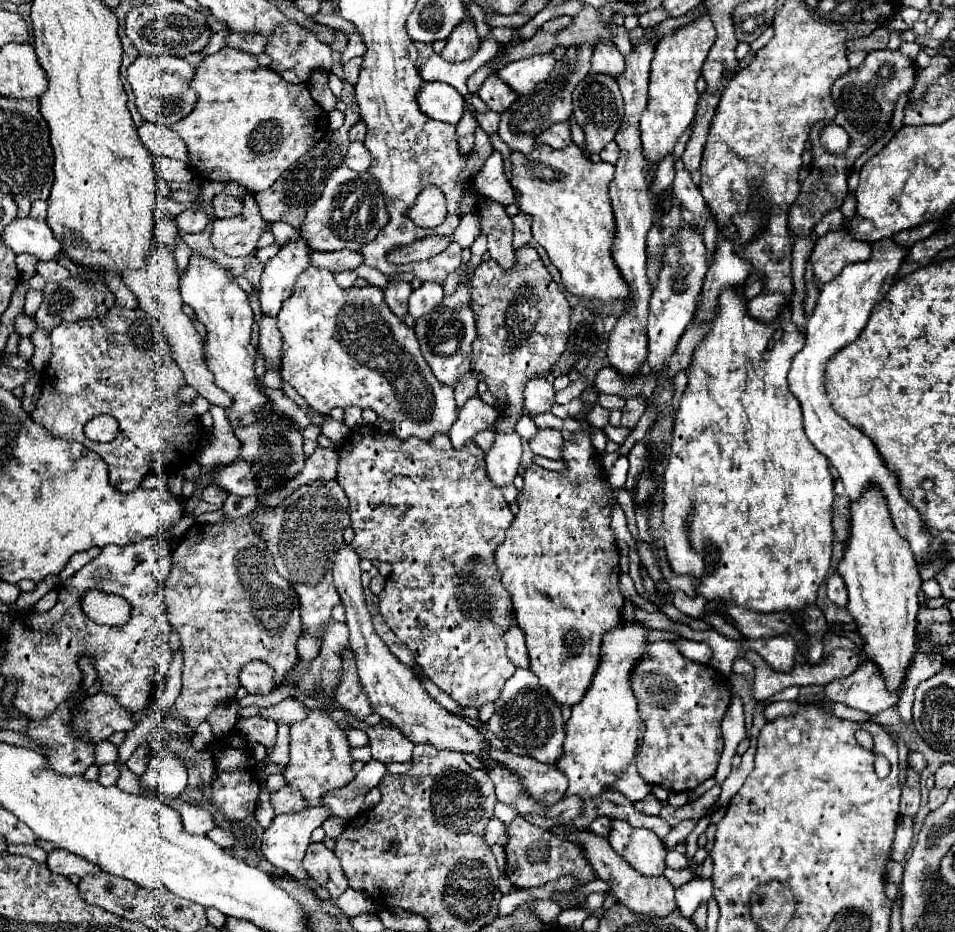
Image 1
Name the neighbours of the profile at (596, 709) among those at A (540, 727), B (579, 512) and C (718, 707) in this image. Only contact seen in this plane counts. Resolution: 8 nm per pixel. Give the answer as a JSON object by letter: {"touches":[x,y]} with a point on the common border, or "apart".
{"A":{"touches":[562,744]},"B":{"touches":[599,664]},"C":{"touches":[640,718]}}

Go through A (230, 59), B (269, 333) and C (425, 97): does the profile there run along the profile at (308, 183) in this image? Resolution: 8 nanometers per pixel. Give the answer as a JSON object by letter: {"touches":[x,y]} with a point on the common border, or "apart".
{"A":{"touches":[288,168]},"B":"apart","C":"apart"}

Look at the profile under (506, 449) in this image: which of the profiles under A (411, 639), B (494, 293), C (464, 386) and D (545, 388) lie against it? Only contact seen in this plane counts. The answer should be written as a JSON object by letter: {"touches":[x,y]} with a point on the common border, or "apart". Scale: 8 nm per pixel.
{"A":{"touches":[486,475]},"B":{"touches":[504,433]},"C":"apart","D":"apart"}

